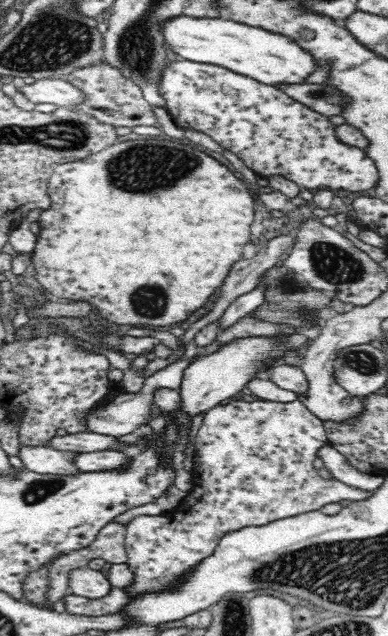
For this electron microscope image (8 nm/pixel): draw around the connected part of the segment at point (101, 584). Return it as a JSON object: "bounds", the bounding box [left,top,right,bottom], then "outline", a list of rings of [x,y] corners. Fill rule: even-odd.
{"bounds":[69,566,112,599],"outline":[[[87,566],[69,571],[70,592],[88,599],[100,599],[112,591],[110,580],[101,570],[92,570]]]}

